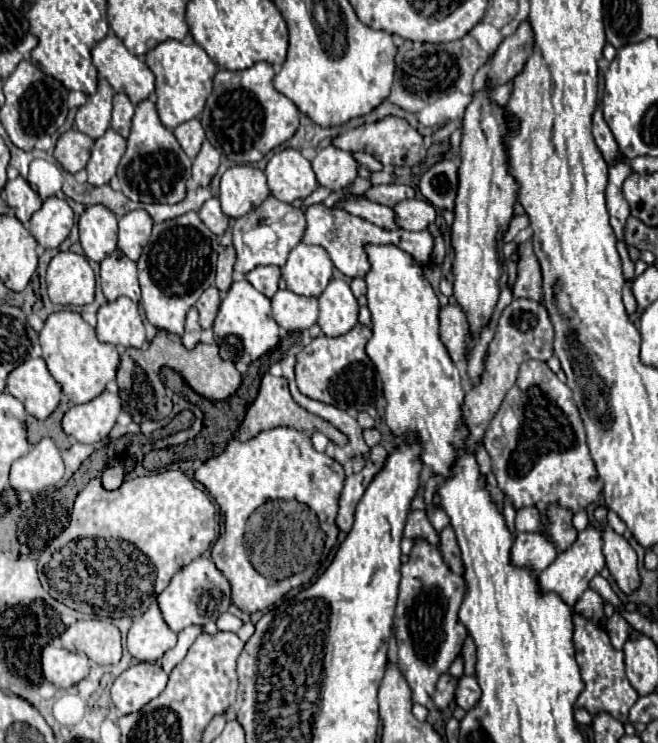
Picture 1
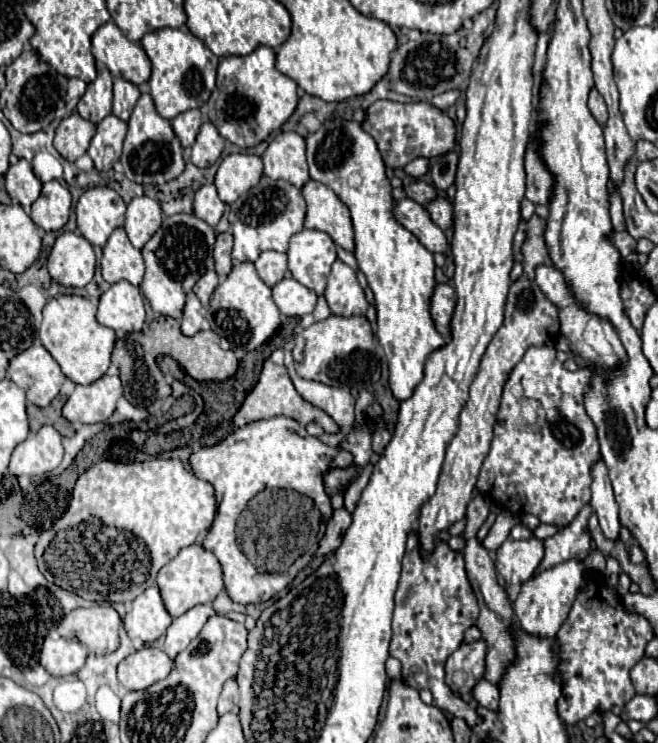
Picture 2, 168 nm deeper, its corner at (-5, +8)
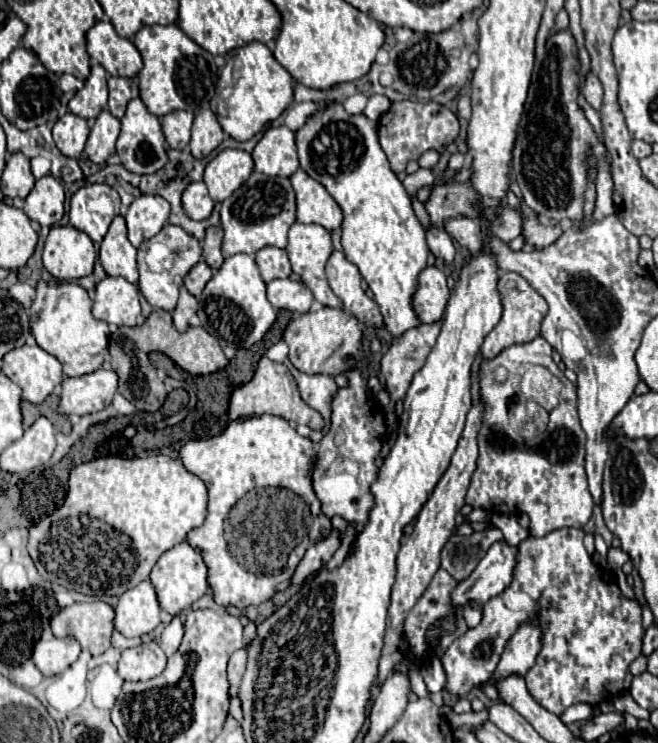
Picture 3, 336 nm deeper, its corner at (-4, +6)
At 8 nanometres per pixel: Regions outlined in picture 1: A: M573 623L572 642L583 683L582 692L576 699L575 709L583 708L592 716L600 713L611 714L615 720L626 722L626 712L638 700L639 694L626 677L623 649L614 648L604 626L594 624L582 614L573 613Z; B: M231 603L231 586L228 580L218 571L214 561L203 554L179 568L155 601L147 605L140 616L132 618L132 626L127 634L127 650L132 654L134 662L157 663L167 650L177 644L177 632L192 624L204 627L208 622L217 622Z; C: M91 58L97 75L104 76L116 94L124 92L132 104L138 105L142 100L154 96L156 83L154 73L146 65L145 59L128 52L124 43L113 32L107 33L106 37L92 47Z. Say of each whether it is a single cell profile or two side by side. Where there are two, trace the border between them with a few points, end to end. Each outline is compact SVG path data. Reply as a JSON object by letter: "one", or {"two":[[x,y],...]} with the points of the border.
{"A":"one","B":{"two":[[156,600],[163,620],[176,633]]},"C":"one"}

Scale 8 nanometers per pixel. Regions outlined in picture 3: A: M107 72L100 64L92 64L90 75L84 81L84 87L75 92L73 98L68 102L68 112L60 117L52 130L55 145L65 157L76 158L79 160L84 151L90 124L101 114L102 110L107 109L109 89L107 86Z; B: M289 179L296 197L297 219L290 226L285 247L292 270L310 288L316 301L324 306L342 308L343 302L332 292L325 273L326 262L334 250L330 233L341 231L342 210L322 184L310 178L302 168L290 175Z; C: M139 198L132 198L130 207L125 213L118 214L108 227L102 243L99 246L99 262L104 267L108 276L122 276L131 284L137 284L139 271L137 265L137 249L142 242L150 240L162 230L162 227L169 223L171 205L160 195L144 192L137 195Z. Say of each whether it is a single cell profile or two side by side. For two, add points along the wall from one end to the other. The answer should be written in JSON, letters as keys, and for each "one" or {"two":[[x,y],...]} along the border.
{"A":{"two":[[69,111],[83,117],[90,123]]},"B":{"two":[[296,221],[301,223],[315,222],[323,225],[331,232]]},"C":{"two":[[124,214],[123,218],[126,224],[127,237],[137,248]]}}

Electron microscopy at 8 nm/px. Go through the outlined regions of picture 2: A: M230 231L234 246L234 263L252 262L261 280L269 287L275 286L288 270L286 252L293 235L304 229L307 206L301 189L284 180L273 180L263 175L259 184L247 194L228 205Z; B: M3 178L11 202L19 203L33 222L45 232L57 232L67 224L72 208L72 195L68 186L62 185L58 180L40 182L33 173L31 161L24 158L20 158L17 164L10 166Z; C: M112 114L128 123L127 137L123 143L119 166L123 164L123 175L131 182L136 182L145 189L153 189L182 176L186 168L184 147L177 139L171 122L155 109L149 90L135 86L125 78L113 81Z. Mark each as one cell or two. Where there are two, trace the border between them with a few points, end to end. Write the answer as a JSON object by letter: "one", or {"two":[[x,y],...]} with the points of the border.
{"A":{"two":[[285,253],[266,250],[254,263]]},"B":{"two":[[43,183],[40,193],[30,206],[29,214]]},"C":{"two":[[142,91],[130,112],[128,122]]}}

